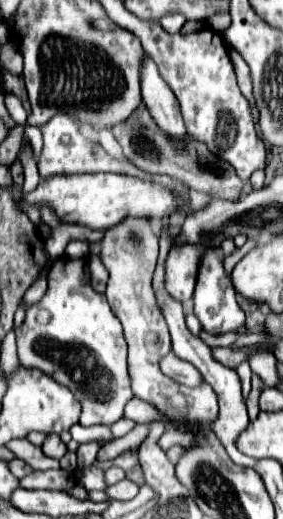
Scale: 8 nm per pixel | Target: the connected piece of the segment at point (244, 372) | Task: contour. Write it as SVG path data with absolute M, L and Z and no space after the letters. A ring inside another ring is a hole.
M239 365L237 367L237 373L239 373L239 377L241 377L241 385L243 385L243 397L247 399L249 397L249 391L251 391L251 369L249 369L249 365Z

